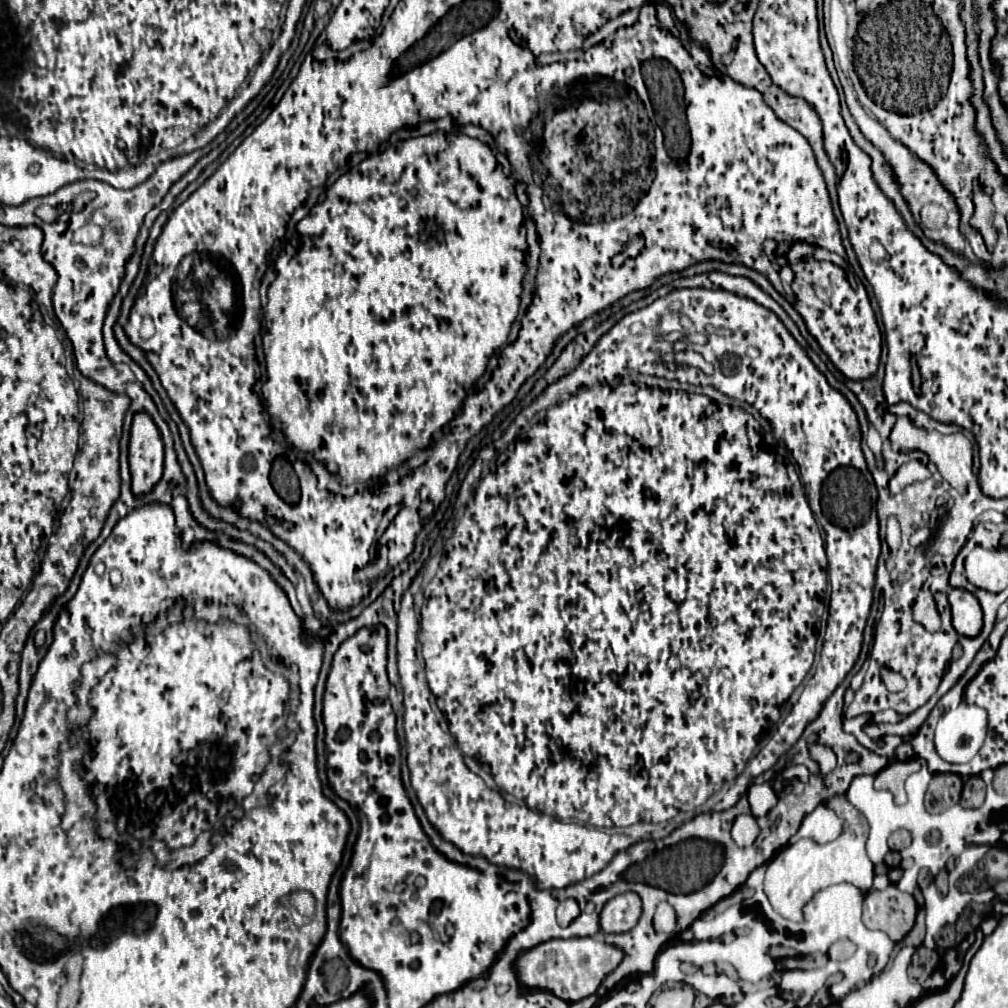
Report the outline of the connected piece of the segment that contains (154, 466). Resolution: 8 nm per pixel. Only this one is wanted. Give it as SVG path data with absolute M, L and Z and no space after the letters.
M138 413L130 433L130 473L132 493L146 495L160 481L164 463L164 443L148 413Z

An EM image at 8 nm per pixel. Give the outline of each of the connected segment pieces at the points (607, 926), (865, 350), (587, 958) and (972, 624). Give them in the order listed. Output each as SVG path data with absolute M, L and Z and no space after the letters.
M622 893L610 899L600 913L604 933L628 933L642 915L642 901L636 893Z
M808 255L794 265L792 291L796 295L794 309L802 315L810 335L818 341L830 361L848 379L862 381L872 377L878 371L880 363L882 335L866 289L852 289L844 269Z
M572 937L572 939L550 939L528 951L522 951L514 959L512 967L516 971L520 987L550 991L552 995L564 1001L574 1003L594 995L604 977L610 971L614 971L620 965L620 961L622 961L622 951L618 947L606 945L604 941L598 941L594 937L584 937L584 939Z
M952 589L948 595L952 607L952 625L958 635L976 637L982 629L982 611L978 599L964 589Z

